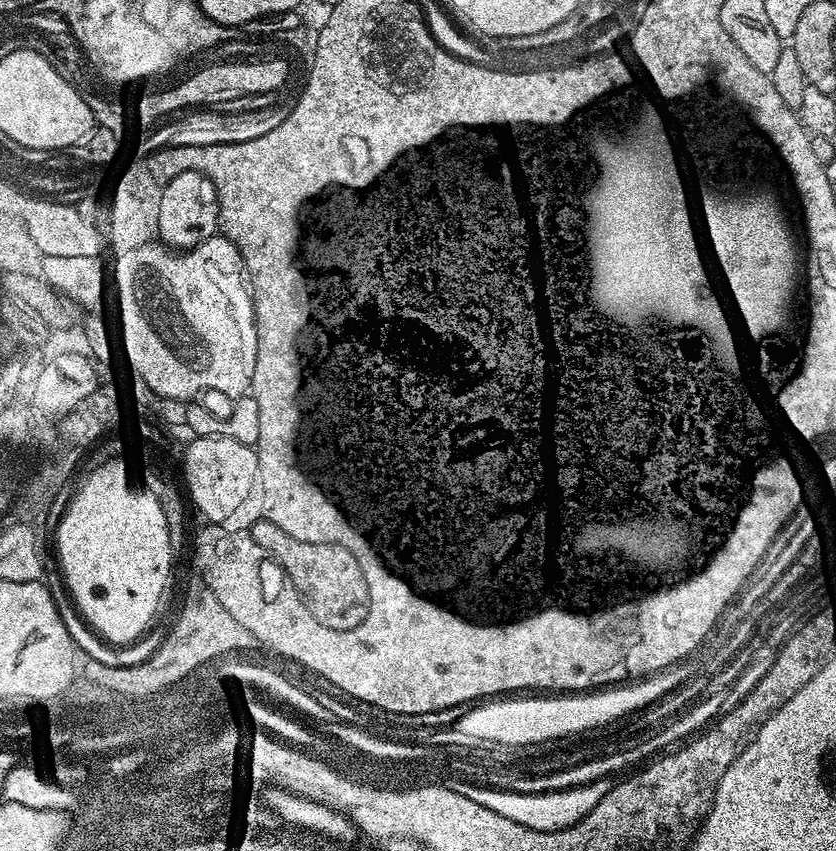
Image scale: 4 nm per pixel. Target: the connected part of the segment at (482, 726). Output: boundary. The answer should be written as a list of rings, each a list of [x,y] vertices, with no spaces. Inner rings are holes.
[[[600,690],[580,695],[528,694],[523,698],[497,698],[489,705],[483,704],[470,710],[455,723],[454,728],[461,737],[474,734],[488,744],[529,744],[553,740],[558,738],[556,732],[565,732],[567,736],[568,728],[581,728],[584,732],[584,724],[592,724],[596,729],[596,720],[605,720],[608,724],[608,716],[616,717],[616,712],[588,712],[596,700],[600,700]]]

